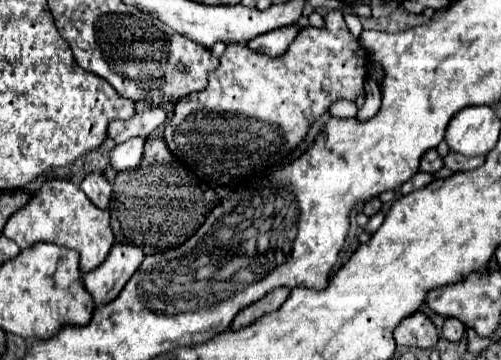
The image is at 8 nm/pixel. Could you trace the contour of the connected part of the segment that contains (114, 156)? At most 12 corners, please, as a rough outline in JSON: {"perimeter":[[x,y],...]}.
{"perimeter":[[144,138],[116,144],[108,166],[116,174],[136,168]]}

